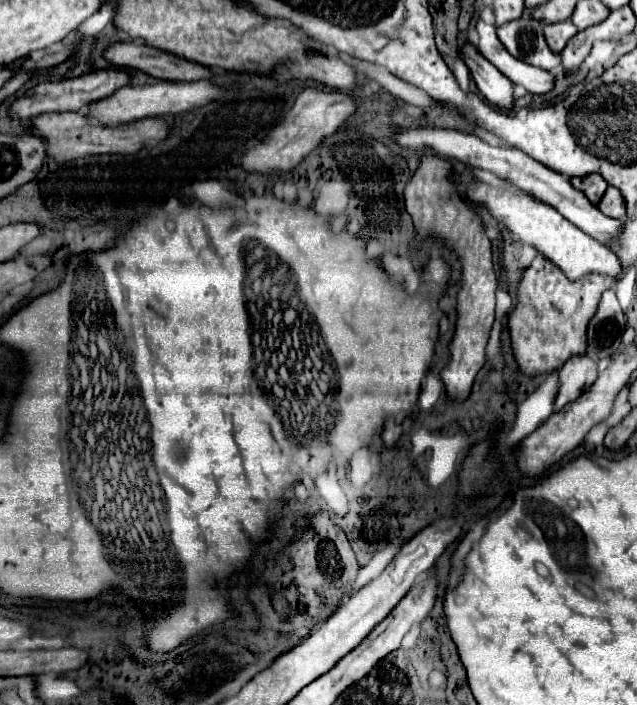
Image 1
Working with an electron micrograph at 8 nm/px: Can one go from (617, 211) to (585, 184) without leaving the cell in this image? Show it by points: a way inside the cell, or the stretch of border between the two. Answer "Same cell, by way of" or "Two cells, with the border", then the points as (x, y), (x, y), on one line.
Two cells, with the border (597, 205), (599, 203), (599, 200), (601, 200), (601, 198), (603, 197), (605, 190), (610, 185)

